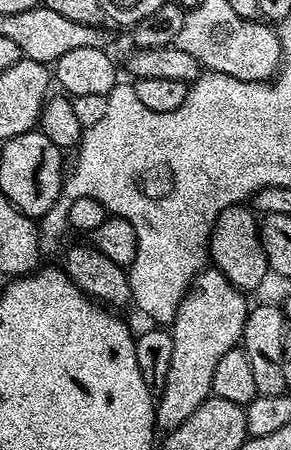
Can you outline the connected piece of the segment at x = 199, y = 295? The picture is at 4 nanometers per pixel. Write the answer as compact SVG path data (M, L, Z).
M211 265L205 266L204 270L188 286L188 292L184 294L184 299L178 305L176 316L173 317L170 324L170 334L174 341L174 353L170 353L170 373L166 373L166 385L163 391L159 392L157 398L160 400L157 403L155 400L154 403L155 426L159 430L161 427L162 432L169 433L182 425L212 395L214 369L218 366L222 353L237 346L244 338L244 326L250 310L250 303L244 299L247 299L245 292L230 285L224 274L217 267Z

